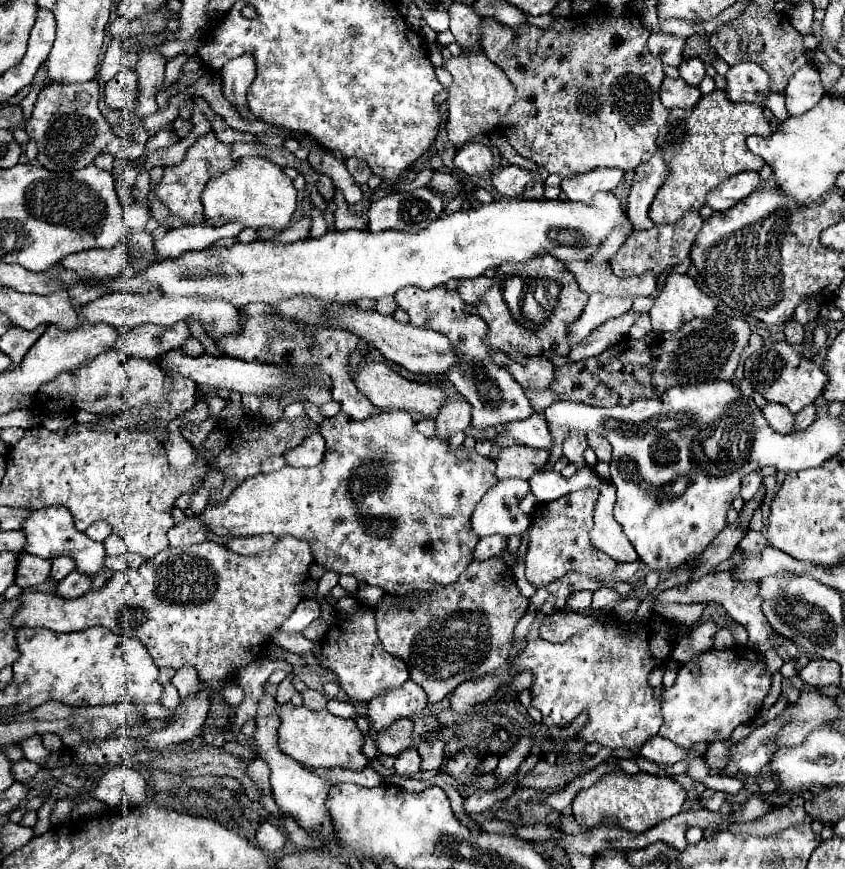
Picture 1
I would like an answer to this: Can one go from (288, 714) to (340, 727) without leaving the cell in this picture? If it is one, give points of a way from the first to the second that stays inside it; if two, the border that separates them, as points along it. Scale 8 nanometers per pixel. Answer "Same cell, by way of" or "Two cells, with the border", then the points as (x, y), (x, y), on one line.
Same cell, by way of (288, 716), (298, 725), (320, 736)

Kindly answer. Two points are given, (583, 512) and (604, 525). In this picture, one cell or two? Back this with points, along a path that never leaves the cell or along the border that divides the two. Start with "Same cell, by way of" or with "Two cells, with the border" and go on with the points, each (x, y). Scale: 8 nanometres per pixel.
Two cells, with the border (599, 490), (600, 496), (595, 506), (594, 526), (592, 527), (590, 533), (590, 541), (592, 542), (594, 549), (599, 549), (602, 553), (605, 553)

